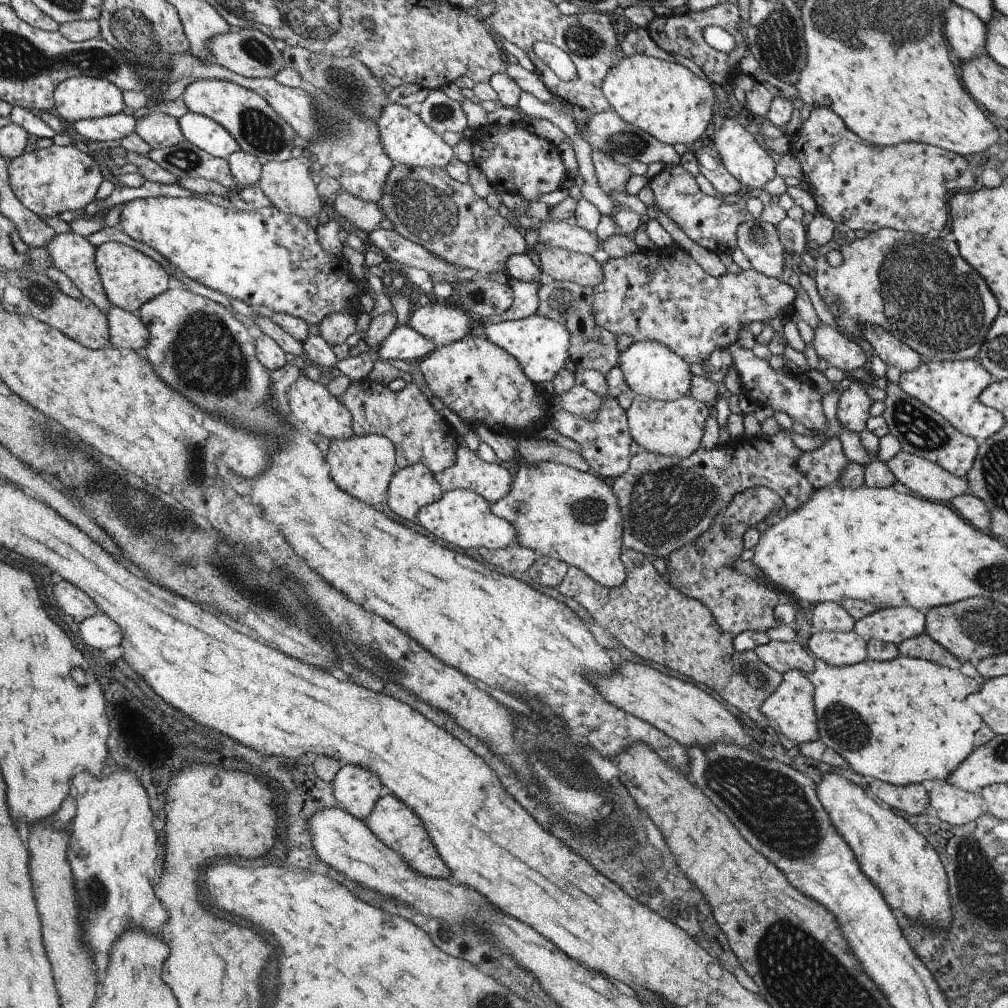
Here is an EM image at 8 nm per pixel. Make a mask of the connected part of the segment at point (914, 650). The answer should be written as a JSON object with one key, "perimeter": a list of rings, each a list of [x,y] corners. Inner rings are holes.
{"perimeter":[[[925,632],[920,636],[901,642],[897,647],[900,655],[928,659],[948,668],[960,668],[962,663],[949,650],[934,642]]]}

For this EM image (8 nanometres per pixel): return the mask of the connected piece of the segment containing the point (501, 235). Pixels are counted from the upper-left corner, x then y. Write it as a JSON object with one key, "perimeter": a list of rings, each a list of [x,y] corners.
{"perimeter":[[[396,163],[386,176],[382,198],[376,204],[393,223],[394,232],[457,269],[474,269],[480,276],[506,273],[506,260],[529,248],[521,230],[490,208],[484,194],[478,196],[470,184],[453,180],[442,168],[413,168]]]}

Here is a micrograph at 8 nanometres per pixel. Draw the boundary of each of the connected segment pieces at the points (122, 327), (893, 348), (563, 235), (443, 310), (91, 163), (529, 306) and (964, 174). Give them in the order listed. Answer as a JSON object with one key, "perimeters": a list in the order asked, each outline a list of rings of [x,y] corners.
{"perimeters":[[[[112,306],[106,315],[109,320],[109,340],[116,348],[138,350],[139,352],[146,349],[146,346],[149,345],[149,328],[137,312],[130,313]]],[[[866,326],[864,330],[862,330],[862,338],[865,341],[868,341],[872,348],[874,349],[875,354],[880,357],[887,365],[893,364],[897,368],[908,372],[918,368],[918,365],[922,363],[921,356],[918,352],[910,349],[910,346],[904,344],[892,336],[892,334],[888,334],[886,330],[882,330],[881,328],[870,328],[870,326]]],[[[567,221],[544,222],[538,230],[538,247],[552,246],[592,256],[601,249],[601,242],[595,232],[588,232],[580,226],[570,226]]],[[[435,299],[429,305],[414,306],[409,318],[408,326],[428,338],[435,349],[471,337],[476,319],[458,305],[449,306]]],[[[74,145],[48,146],[42,150],[29,148],[7,164],[9,182],[20,203],[42,218],[58,217],[60,212],[83,210],[96,199],[102,184],[102,172],[95,160]]],[[[514,279],[511,281],[510,286],[514,296],[512,307],[492,321],[522,320],[522,318],[537,314],[539,308],[538,290],[541,284]]],[[[814,107],[791,142],[792,154],[802,168],[802,180],[808,184],[808,192],[820,211],[836,226],[844,224],[853,231],[862,229],[870,233],[879,229],[895,229],[923,237],[933,235],[943,230],[948,222],[948,196],[952,190],[967,191],[976,184],[968,162],[960,154],[918,142],[872,146],[848,130],[842,118],[826,107]]]]}

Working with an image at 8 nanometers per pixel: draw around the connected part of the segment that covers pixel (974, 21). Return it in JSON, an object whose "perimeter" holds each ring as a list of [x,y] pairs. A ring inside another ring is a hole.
{"perimeter":[[[951,3],[944,12],[944,37],[962,62],[986,53],[986,26],[962,6]]]}

